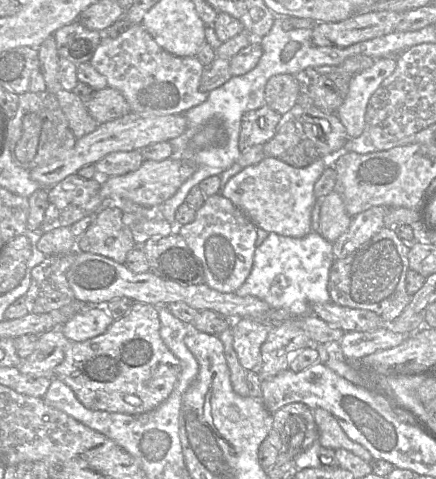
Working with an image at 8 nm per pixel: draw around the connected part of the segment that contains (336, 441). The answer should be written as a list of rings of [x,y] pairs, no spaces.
[[[316,408],[313,413],[318,427],[318,441],[321,447],[333,450],[346,449],[367,463],[371,463],[374,460],[363,446],[346,435],[330,412],[322,408]]]

